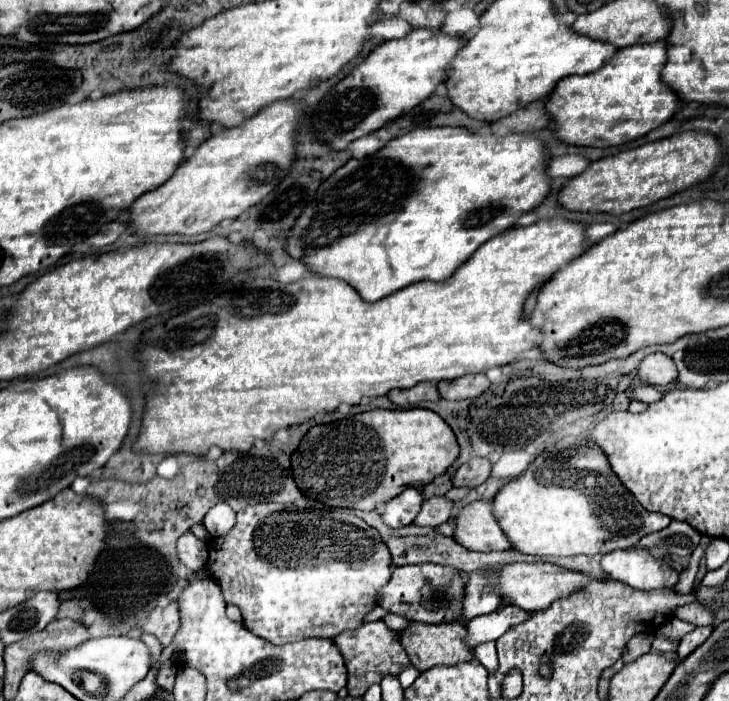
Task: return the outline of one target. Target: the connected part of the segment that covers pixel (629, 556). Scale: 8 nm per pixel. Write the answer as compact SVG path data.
M646 549L612 551L602 557L602 569L610 579L642 591L674 587L678 583L678 571L668 559L656 559Z

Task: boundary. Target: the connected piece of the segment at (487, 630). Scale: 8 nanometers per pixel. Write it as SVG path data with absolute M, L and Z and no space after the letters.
M508 605L504 609L496 609L494 613L474 617L474 619L470 619L466 623L466 629L468 629L466 645L476 647L476 645L486 643L490 639L496 641L512 625L520 625L522 621L526 621L530 617L532 617L532 611L524 611L524 609L516 607L516 605Z

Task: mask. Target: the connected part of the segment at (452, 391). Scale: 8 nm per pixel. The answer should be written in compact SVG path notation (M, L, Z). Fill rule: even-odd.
M476 373L476 375L464 375L458 379L444 379L440 381L438 393L442 399L474 399L478 395L482 395L488 389L490 381L486 379L484 373Z

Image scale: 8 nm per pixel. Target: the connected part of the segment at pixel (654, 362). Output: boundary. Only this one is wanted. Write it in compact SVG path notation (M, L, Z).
M654 353L654 355L648 355L640 363L638 377L640 377L640 381L644 381L648 385L670 385L676 381L678 371L676 371L674 361L668 355Z

